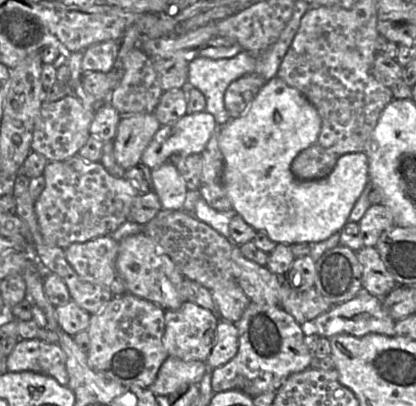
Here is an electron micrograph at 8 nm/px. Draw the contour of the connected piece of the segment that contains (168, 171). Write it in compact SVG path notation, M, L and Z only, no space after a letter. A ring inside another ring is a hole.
M167 161L151 170L151 177L162 209L182 210L188 189L177 168Z

